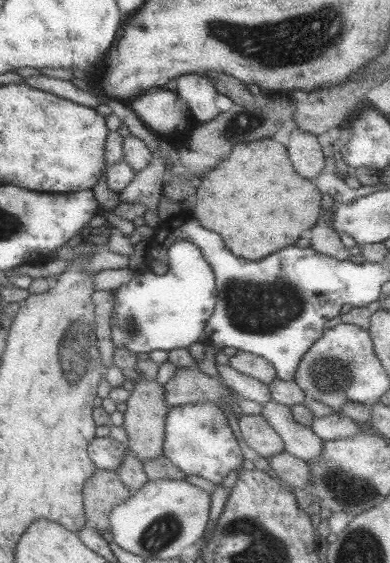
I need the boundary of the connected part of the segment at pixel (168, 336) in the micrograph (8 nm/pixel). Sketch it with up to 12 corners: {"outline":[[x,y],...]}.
{"outline":[[192,241],[115,289],[115,348],[204,339],[215,272]]}

